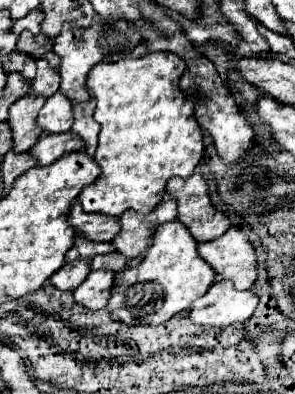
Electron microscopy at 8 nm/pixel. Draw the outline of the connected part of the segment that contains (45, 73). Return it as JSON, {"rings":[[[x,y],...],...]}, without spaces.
{"rings":[[[45,59],[37,61],[37,77],[33,79],[31,93],[51,97],[57,91],[57,85],[61,83],[61,77],[57,77],[57,69],[51,67]]]}

